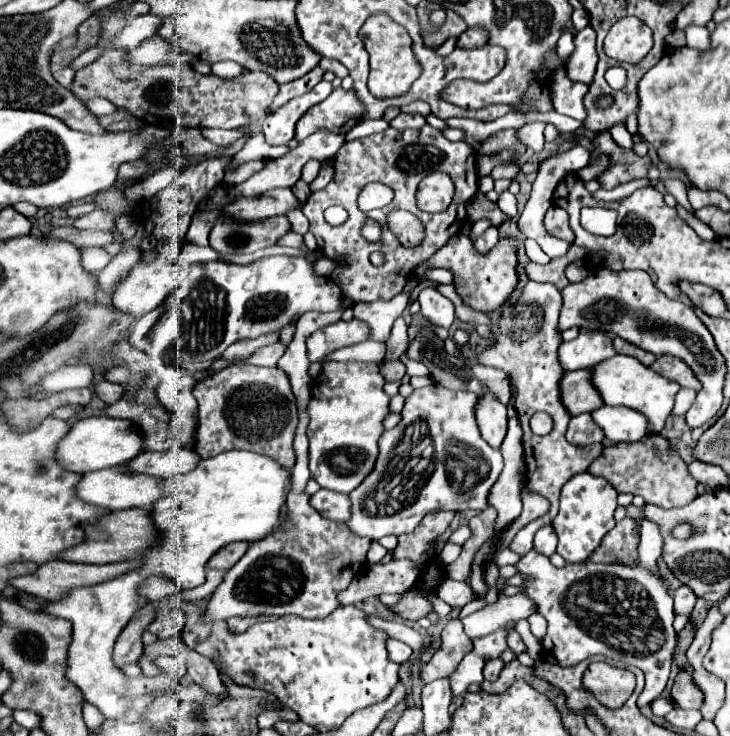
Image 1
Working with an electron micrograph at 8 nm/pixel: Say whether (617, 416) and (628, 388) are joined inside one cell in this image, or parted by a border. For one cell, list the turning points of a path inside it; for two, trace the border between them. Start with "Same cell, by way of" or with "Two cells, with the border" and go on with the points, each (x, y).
Two cells, with the border (604, 404), (610, 406), (625, 406), (629, 409), (632, 409), (633, 411), (638, 411), (646, 419), (648, 434)

